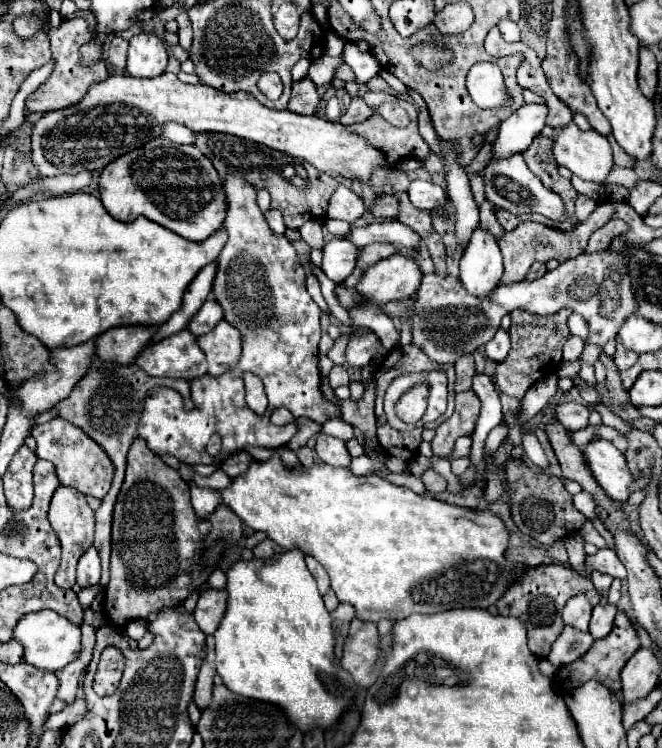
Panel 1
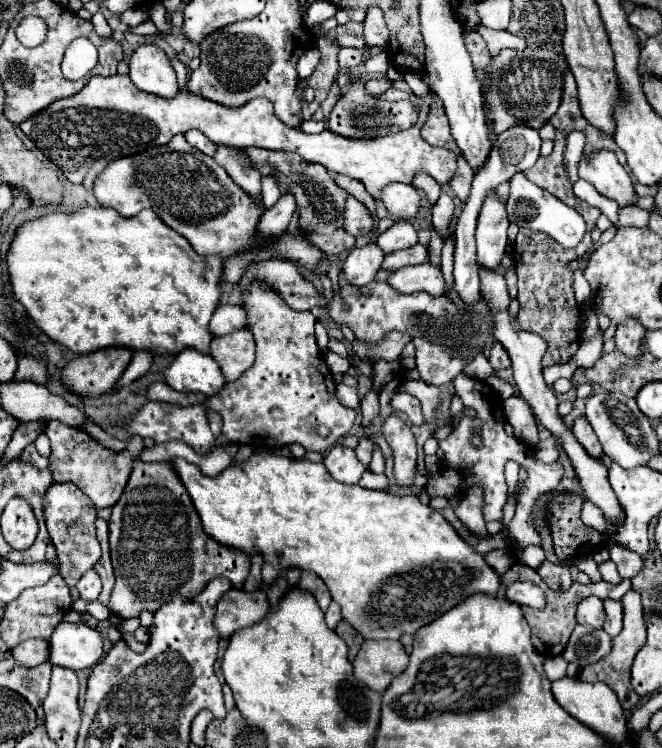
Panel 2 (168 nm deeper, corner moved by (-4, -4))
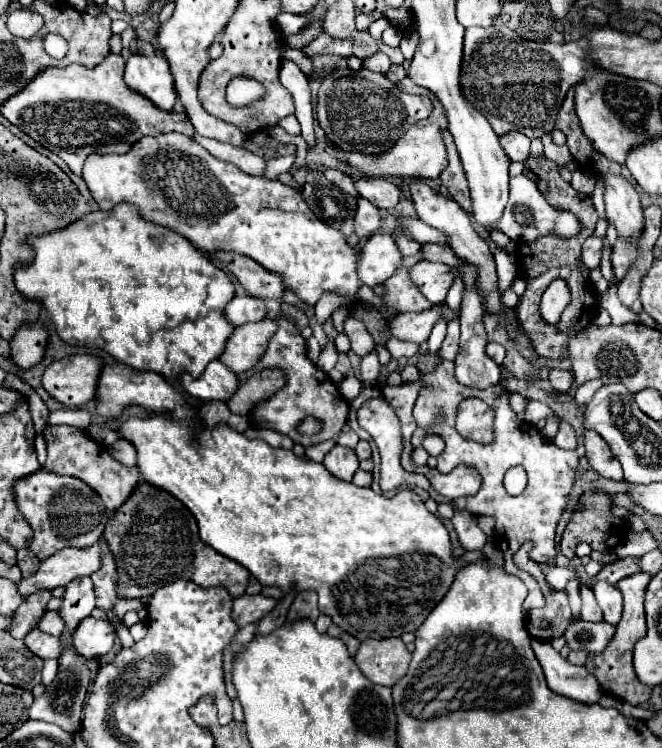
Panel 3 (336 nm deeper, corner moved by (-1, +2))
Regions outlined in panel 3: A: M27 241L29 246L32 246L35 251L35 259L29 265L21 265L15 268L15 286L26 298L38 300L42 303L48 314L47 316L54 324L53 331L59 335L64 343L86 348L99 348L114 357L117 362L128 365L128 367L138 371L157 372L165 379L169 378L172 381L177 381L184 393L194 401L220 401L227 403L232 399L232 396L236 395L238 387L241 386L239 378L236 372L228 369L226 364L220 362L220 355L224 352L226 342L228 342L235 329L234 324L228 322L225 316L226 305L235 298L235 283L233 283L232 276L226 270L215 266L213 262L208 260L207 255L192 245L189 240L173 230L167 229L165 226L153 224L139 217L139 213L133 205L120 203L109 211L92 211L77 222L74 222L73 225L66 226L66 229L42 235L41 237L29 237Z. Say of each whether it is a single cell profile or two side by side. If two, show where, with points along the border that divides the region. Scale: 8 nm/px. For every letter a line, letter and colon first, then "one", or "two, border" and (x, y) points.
A: two, border (219, 359), (210, 361), (199, 376), (195, 378), (189, 373), (184, 372), (177, 381)

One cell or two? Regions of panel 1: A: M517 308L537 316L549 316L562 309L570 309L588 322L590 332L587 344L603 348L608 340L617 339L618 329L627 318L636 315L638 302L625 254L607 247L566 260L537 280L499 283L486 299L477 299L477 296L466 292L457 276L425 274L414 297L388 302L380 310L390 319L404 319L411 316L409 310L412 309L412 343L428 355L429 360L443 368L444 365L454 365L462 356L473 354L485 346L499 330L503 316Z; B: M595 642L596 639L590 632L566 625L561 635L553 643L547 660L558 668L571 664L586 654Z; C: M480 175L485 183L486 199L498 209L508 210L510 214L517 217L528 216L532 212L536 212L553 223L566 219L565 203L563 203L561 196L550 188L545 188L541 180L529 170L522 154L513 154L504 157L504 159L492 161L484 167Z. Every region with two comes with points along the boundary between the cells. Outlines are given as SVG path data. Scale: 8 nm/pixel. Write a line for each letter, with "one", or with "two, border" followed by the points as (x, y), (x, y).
A: one
B: one
C: one

